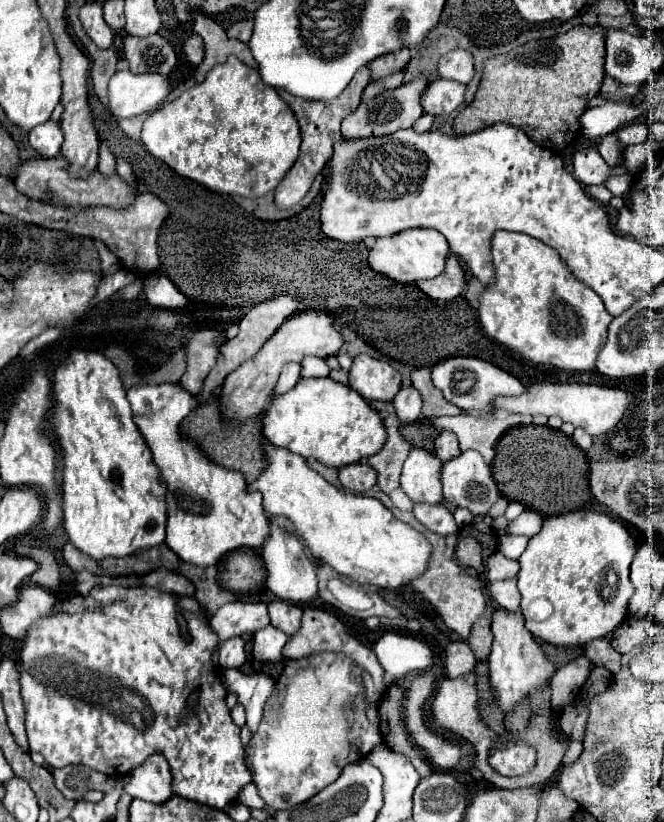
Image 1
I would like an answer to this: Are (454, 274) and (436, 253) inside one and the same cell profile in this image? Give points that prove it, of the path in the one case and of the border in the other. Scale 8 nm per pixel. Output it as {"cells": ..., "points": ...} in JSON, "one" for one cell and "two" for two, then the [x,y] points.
{"cells":"two","points":[[416,283],[416,281],[435,279],[437,278],[437,276],[443,274],[446,268],[446,261],[448,255],[451,254]]}

